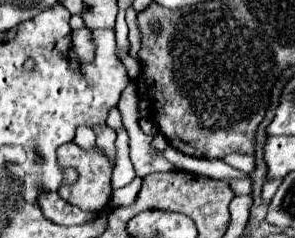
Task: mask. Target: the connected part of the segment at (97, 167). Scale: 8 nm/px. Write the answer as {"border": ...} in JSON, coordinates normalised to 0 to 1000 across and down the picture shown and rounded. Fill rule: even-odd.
{"border":[[[227,601],[200,618],[193,660],[200,660],[200,693],[254,702],[268,718],[261,769],[234,786],[207,786],[200,819],[241,861],[275,870],[281,887],[315,887],[315,895],[349,887],[376,836],[369,735],[383,718],[349,634],[342,626],[288,634],[254,601]]]}

